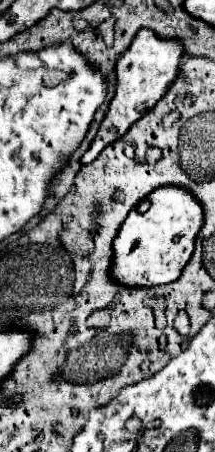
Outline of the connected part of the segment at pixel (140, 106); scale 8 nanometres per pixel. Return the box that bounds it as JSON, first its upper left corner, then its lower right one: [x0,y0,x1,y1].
[82,29,184,165]

